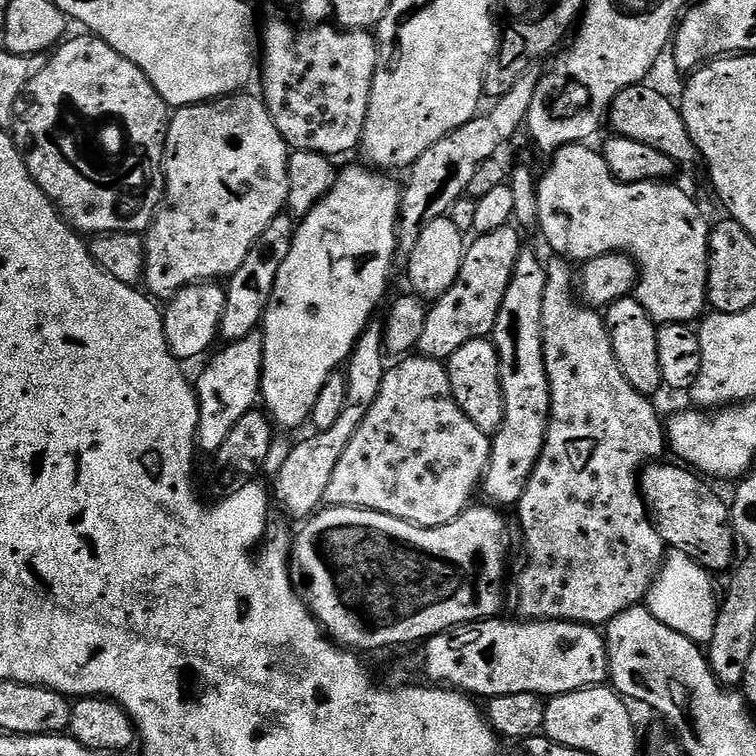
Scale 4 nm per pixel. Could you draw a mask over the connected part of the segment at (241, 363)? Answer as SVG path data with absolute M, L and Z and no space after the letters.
M259 331L246 338L223 345L225 348L205 366L200 377L195 377L196 395L200 397L200 425L196 431L201 453L214 454L226 442L230 430L247 412L253 411L260 400L262 362L264 361L264 337Z

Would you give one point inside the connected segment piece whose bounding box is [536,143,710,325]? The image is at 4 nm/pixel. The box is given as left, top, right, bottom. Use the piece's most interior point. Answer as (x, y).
(583, 212)

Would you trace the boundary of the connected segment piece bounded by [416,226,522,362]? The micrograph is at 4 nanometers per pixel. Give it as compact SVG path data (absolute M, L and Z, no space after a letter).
M512 226L499 228L485 236L477 235L476 241L465 247L462 270L458 270L454 286L428 308L422 338L416 343L419 355L447 362L454 350L466 346L466 342L491 337L502 298L506 296L506 286L510 286L516 259L522 251L519 234Z

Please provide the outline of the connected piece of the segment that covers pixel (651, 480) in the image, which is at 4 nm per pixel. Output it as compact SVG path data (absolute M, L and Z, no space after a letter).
M674 462L664 463L645 465L638 478L638 487L652 525L669 549L694 558L694 562L713 574L727 573L738 560L738 541L736 531L732 529L729 503L691 469Z

